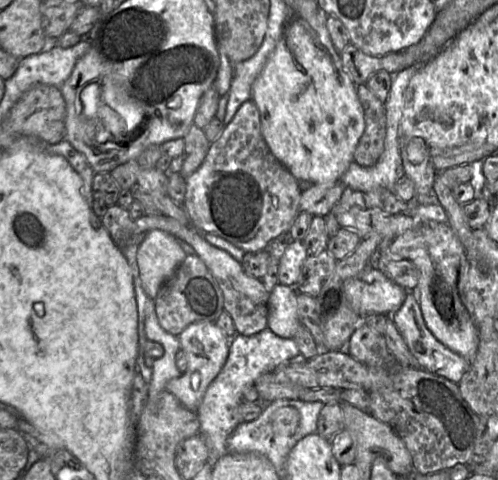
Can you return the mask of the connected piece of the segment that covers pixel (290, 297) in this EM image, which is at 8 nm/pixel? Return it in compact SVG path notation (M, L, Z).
M277 284L269 293L267 327L282 338L294 338L301 326L297 312L297 290Z

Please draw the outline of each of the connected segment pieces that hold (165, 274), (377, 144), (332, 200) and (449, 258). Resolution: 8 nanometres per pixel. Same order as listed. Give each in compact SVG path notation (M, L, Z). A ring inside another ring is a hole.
M158 229L146 234L137 253L137 263L144 292L149 298L156 298L186 256L178 240L171 234Z
M366 84L356 87L364 110L365 130L354 153L354 161L363 167L377 163L384 151L386 137L386 109Z
M341 182L316 184L303 189L299 210L313 216L327 216L342 197L345 185Z
M422 220L392 241L389 256L413 262L419 271L419 279L411 291L419 302L427 328L441 344L472 362L479 346L479 332L463 303L469 263L451 226L448 223Z

